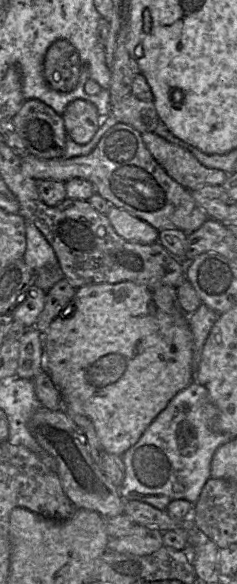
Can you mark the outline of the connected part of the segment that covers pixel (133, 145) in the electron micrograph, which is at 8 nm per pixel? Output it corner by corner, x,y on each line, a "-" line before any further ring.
118,123
112,127
88,155
70,159
42,159
27,153
20,161
23,174
34,180
65,183
81,178
91,182
96,192
112,206
127,211
159,232
177,229
188,235
209,219
193,199
191,191
174,181
154,159
141,133
127,124

